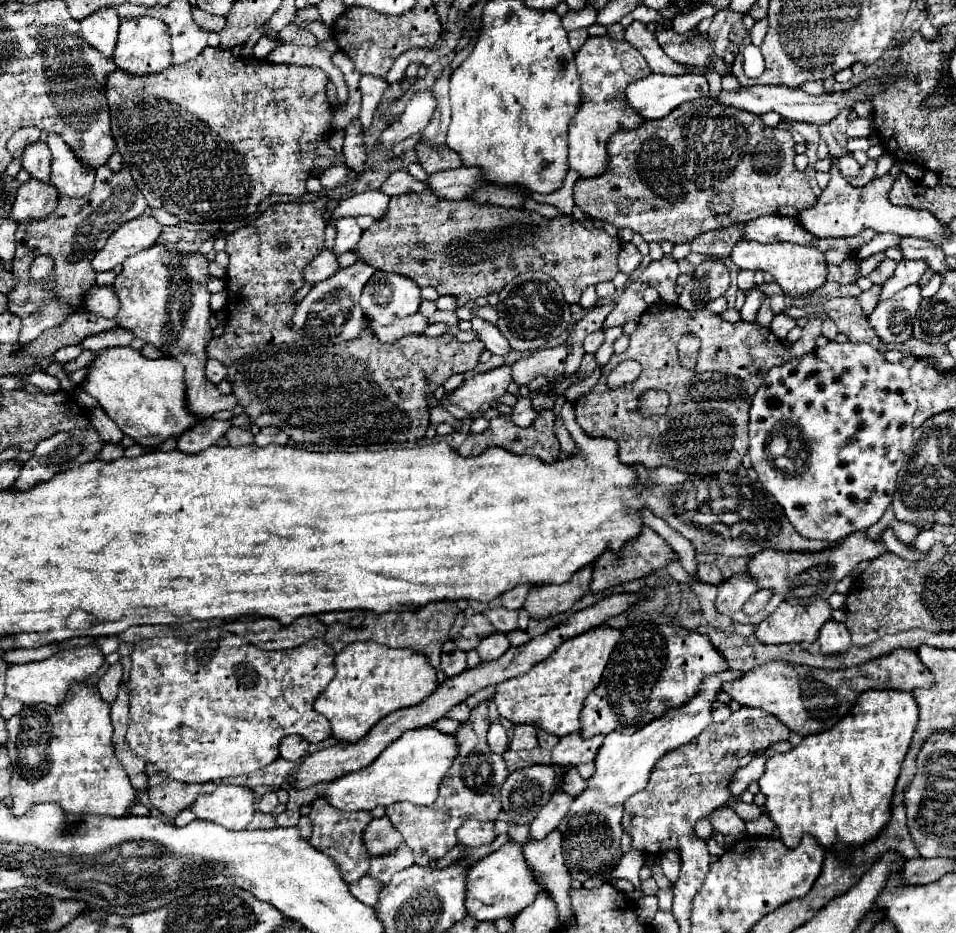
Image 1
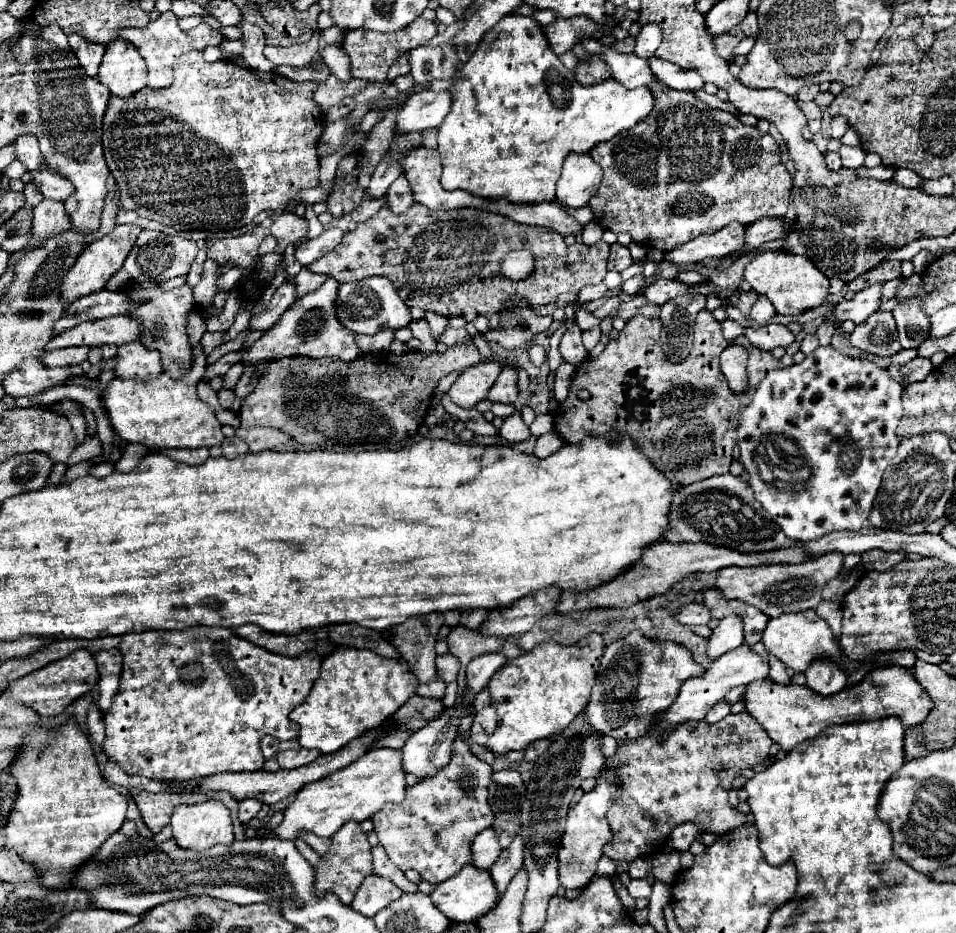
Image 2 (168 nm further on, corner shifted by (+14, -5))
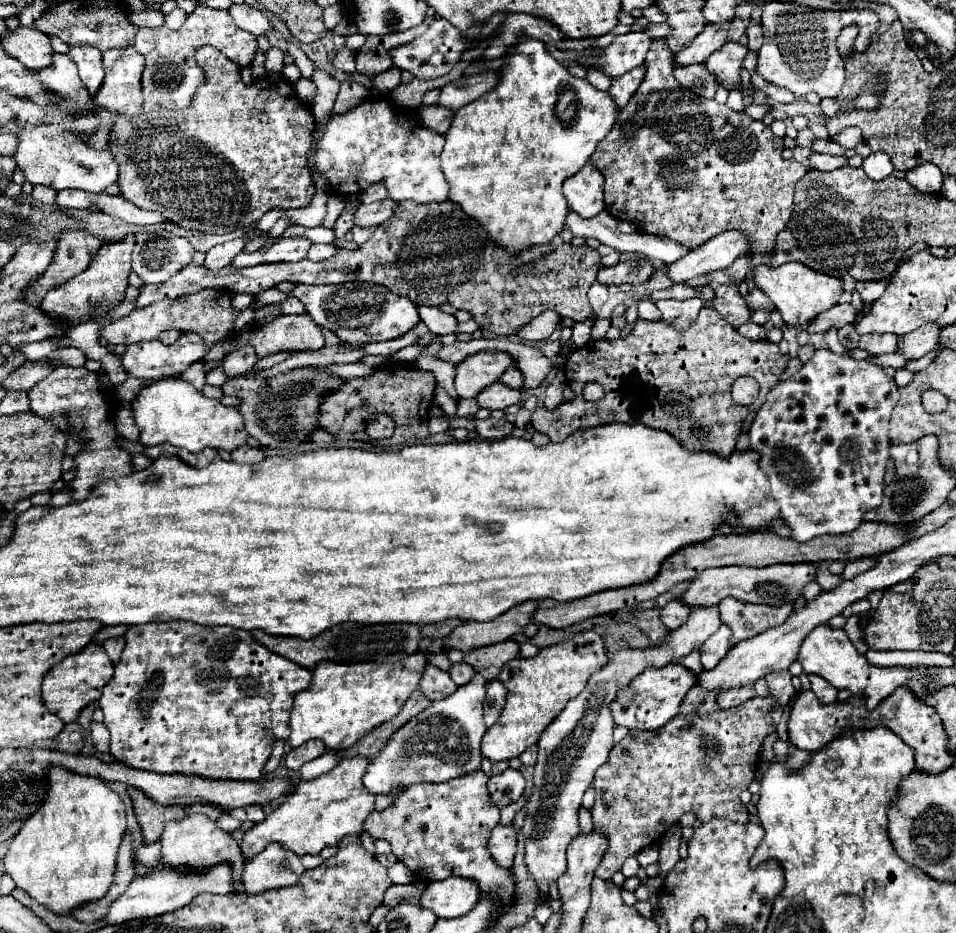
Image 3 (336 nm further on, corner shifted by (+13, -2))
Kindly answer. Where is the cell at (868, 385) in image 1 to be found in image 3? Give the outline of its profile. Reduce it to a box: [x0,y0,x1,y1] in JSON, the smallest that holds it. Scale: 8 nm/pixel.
[749,349,899,541]

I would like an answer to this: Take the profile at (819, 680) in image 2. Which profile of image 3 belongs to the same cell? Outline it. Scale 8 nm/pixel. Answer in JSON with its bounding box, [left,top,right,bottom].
[809,675,837,703]

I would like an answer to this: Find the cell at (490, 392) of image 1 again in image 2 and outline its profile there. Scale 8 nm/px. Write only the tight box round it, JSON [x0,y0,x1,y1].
[450,362,502,408]

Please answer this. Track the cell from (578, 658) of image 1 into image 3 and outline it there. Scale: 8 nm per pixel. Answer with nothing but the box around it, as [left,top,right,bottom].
[481,631,607,761]

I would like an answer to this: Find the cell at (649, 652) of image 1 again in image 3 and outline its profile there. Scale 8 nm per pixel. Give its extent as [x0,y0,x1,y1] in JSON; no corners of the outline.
[611,663,695,729]

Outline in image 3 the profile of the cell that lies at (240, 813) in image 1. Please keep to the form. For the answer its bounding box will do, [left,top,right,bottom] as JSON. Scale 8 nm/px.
[159,815,244,893]

